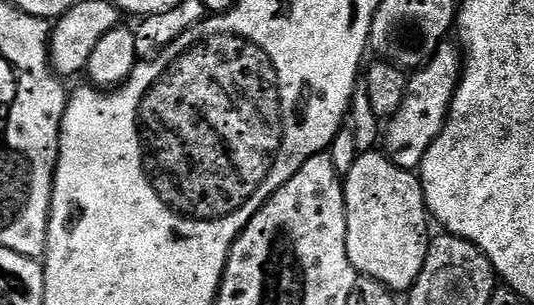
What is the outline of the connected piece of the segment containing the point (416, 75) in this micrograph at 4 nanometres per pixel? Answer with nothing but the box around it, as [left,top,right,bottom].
[383,43,463,172]

